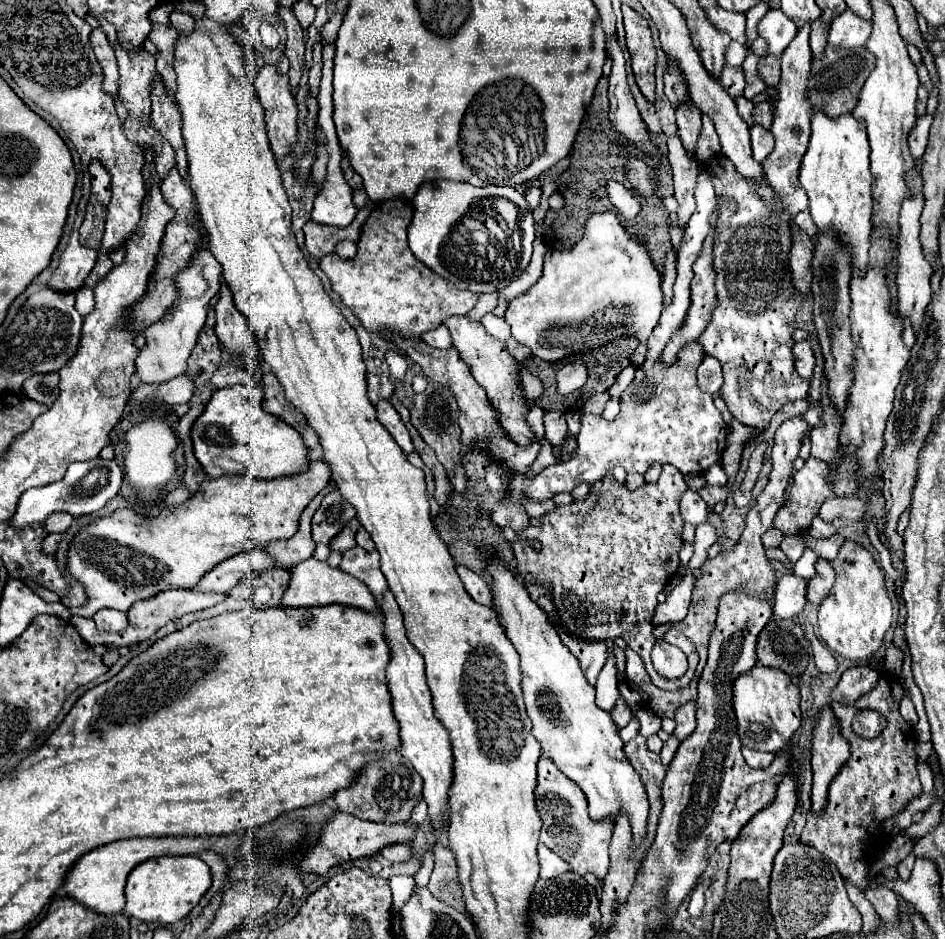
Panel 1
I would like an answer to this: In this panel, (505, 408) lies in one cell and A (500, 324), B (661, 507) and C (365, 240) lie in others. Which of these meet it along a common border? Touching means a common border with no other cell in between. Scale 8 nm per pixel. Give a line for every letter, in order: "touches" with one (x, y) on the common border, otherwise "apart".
A: touches (491, 334)
B: apart
C: touches (454, 315)

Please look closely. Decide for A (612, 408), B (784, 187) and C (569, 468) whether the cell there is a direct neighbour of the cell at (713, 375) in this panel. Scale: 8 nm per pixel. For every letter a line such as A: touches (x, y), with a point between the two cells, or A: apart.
A: apart
B: touches (721, 369)
C: touches (696, 379)

